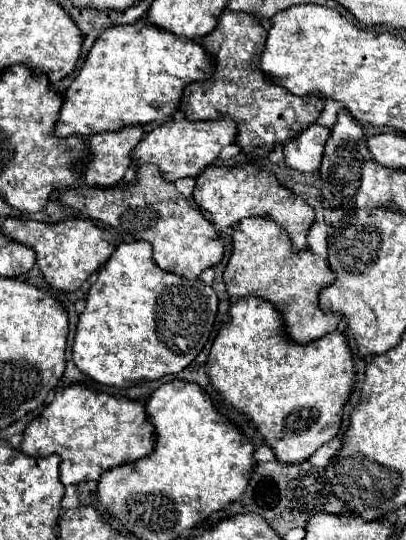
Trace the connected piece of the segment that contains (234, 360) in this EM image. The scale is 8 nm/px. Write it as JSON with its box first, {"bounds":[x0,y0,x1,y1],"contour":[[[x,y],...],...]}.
{"bounds":[207,297,355,463],"contour":[[[245,297],[229,307],[229,321],[219,329],[209,351],[207,375],[225,405],[255,421],[265,443],[275,451],[275,457],[281,463],[301,463],[339,433],[341,409],[353,389],[355,365],[347,337],[341,331],[307,345],[297,345],[283,335],[283,319],[271,303],[257,297]]]}

